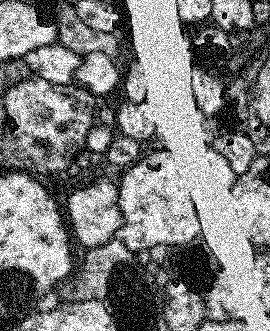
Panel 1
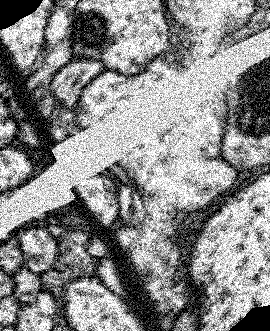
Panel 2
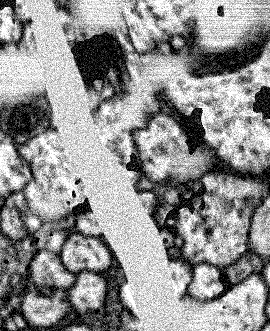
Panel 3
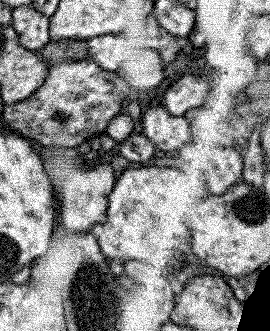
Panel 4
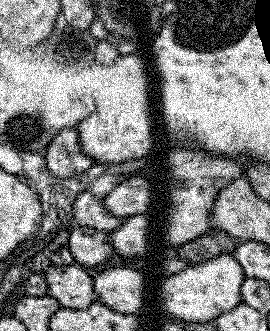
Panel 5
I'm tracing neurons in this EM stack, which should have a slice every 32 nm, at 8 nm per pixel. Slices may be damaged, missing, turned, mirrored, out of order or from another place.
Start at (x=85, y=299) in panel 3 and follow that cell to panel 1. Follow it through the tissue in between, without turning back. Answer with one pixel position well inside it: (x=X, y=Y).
(x=139, y=77)

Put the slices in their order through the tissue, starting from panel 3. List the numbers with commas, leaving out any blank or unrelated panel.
3, 5, 2, 4, 1

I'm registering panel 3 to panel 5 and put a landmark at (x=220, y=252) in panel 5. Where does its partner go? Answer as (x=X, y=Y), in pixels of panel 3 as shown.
(x=251, y=273)

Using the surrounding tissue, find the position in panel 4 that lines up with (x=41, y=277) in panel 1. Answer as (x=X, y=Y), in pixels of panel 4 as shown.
(x=24, y=251)

